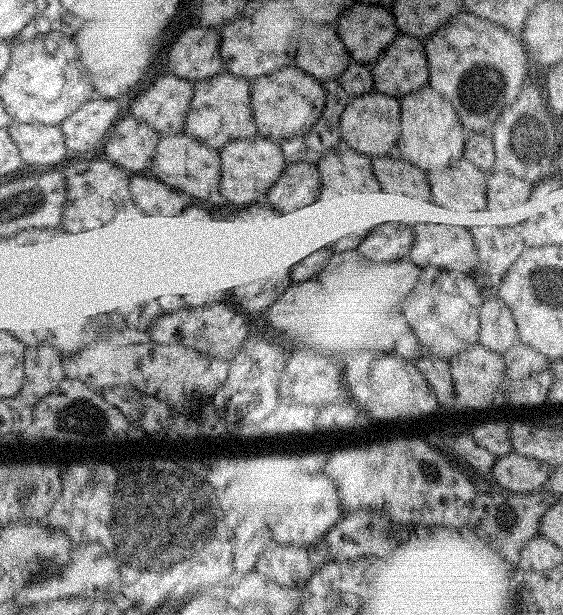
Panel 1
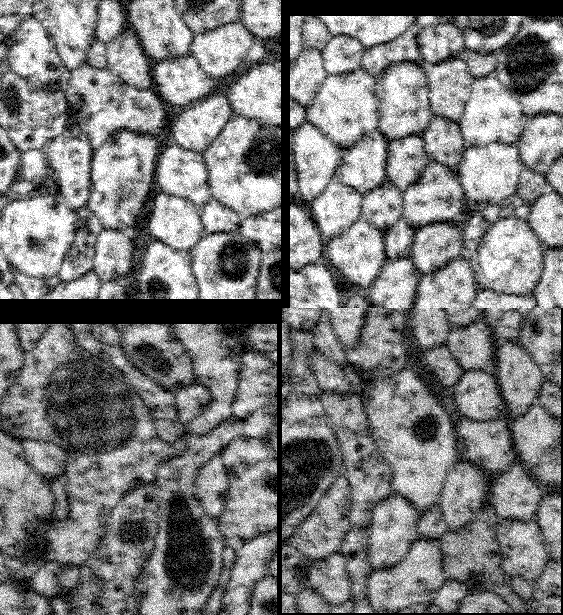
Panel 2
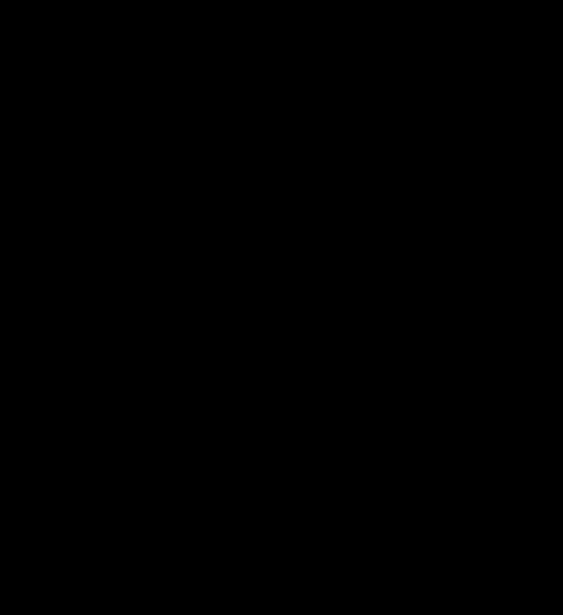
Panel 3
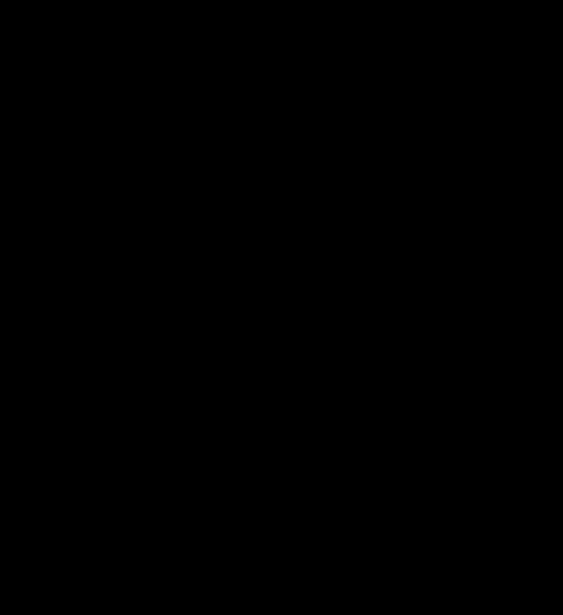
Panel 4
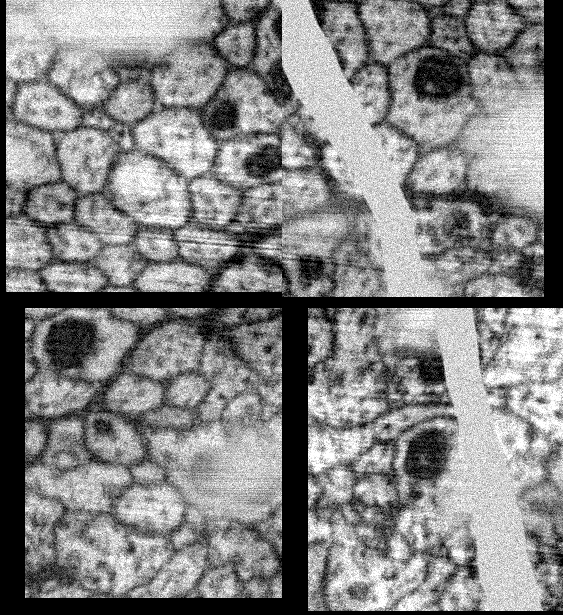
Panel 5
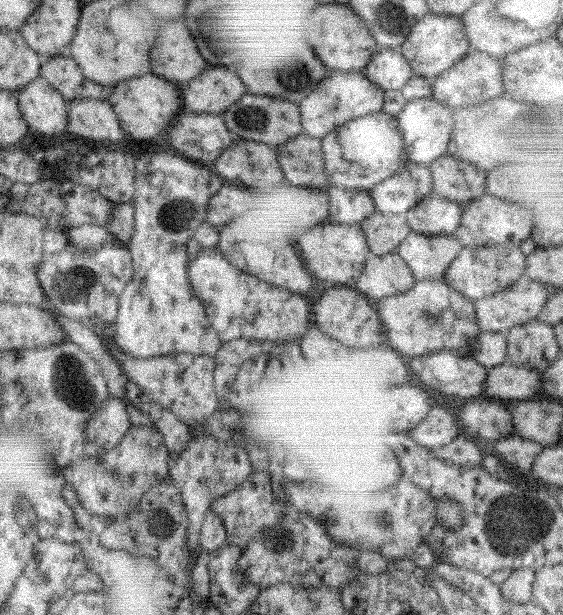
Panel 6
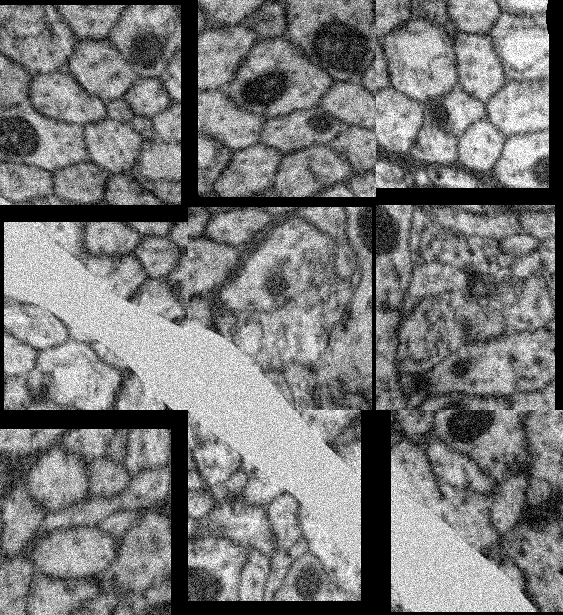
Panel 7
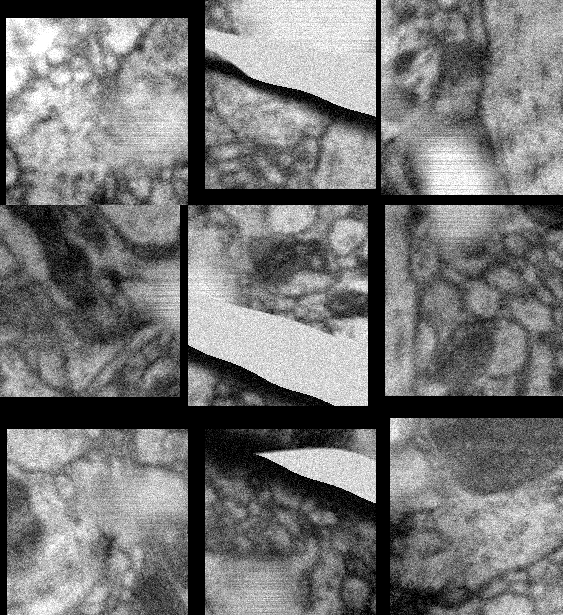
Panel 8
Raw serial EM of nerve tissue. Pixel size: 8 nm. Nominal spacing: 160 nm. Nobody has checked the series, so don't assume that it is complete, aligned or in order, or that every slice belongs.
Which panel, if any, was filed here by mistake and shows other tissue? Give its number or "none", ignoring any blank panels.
8

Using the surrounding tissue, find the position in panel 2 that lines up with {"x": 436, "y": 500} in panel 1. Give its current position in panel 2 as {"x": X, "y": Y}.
{"x": 397, "y": 420}

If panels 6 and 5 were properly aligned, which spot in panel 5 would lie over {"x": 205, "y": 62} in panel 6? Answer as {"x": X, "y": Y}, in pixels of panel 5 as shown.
{"x": 282, "y": 124}

